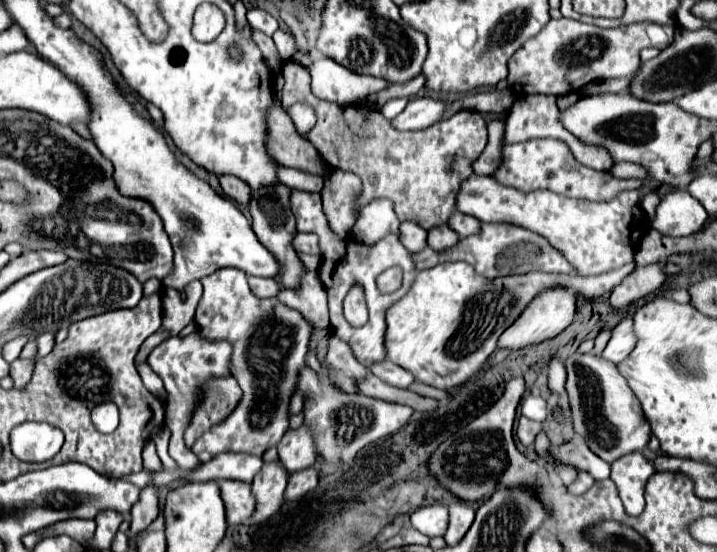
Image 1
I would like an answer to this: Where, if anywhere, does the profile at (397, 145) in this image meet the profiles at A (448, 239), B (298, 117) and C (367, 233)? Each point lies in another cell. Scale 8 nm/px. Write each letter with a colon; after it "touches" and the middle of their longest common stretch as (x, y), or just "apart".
A: touches (437, 225)
B: touches (315, 121)
C: touches (393, 205)

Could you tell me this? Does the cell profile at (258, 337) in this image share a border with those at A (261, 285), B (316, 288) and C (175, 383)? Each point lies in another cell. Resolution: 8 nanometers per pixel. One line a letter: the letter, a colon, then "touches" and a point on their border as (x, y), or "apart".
A: touches (256, 295)
B: touches (295, 309)
C: touches (221, 340)

